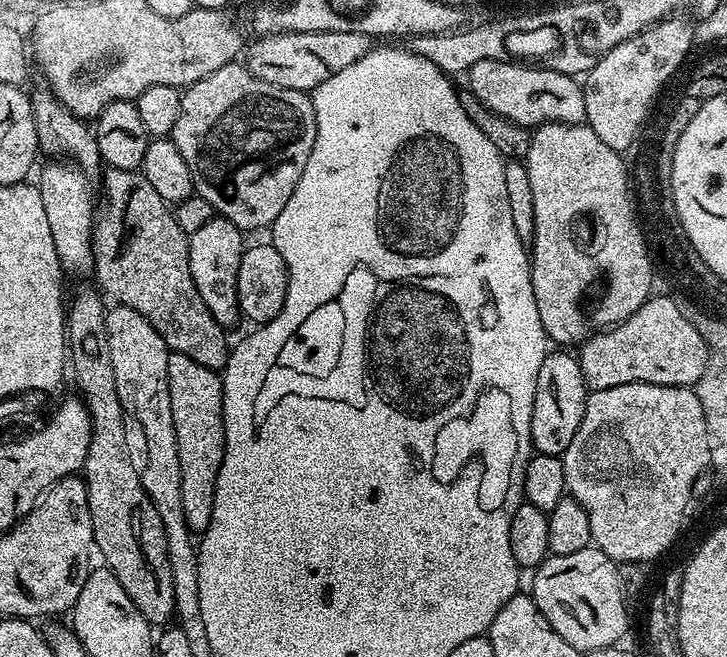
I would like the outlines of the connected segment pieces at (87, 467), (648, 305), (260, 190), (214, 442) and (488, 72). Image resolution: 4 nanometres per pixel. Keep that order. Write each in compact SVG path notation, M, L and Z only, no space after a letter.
M95 287L92 288L82 289L77 294L76 301L73 304L71 301L70 311L66 316L66 348L70 353L70 376L76 379L76 388L80 391L77 392L79 399L83 400L92 423L90 450L86 450L82 479L90 502L94 548L99 555L100 552L104 555L103 563L112 571L114 578L118 578L118 582L122 582L122 590L126 590L126 594L130 594L130 602L134 602L134 606L138 606L138 610L148 619L149 624L164 626L176 615L174 578L170 574L170 562L166 550L166 530L162 530L162 518L158 518L158 510L154 510L154 502L150 502L146 490L142 490L140 471L128 456L124 411L122 402L118 398L114 362L110 358L110 342L104 325L106 300Z
M653 295L641 308L634 310L630 318L613 328L595 332L579 345L578 359L584 383L591 391L610 390L610 386L627 384L687 388L699 382L706 370L709 346L702 334L686 320L679 303L668 296Z
M233 62L222 66L222 70L214 70L214 74L183 89L182 110L178 114L178 122L174 122L174 130L170 138L174 142L174 146L178 146L178 154L182 154L182 158L186 158L186 166L190 166L195 195L206 198L206 202L210 202L213 213L225 216L227 220L234 222L234 226L251 234L255 228L271 229L278 214L282 214L282 206L286 206L286 202L290 202L290 194L294 194L294 186L298 186L298 178L302 178L302 170L306 170L306 158L310 158L310 150L314 150L315 137L316 111L309 93L299 92L293 88L279 88L270 82L262 82L262 78L254 78L254 74L250 74L250 70L243 63Z
M168 353L170 410L174 418L174 438L178 446L178 466L182 470L182 507L186 526L202 534L214 514L214 486L222 466L226 430L224 429L224 382L215 368L207 368L186 354Z
M511 59L483 60L466 74L467 87L494 114L529 130L541 124L585 123L586 98L581 81L574 76L558 73L552 68L527 68L524 62Z

